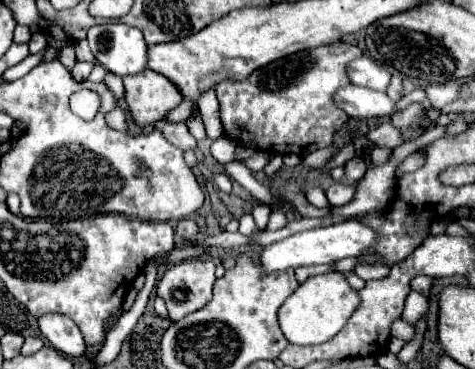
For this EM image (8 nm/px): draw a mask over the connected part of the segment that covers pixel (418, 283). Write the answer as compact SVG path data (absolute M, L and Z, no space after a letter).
M416 277L412 281L412 289L418 293L424 293L424 297L430 297L430 287L432 287L432 279L430 277Z

